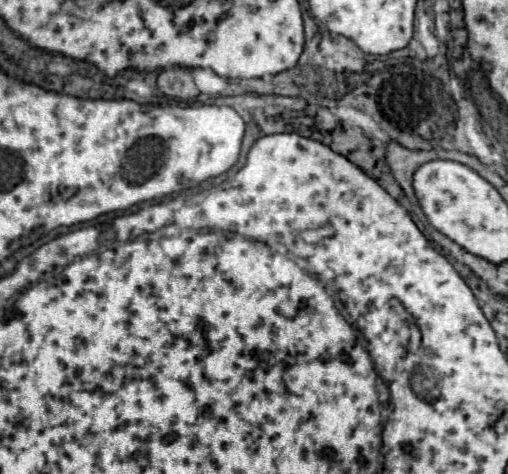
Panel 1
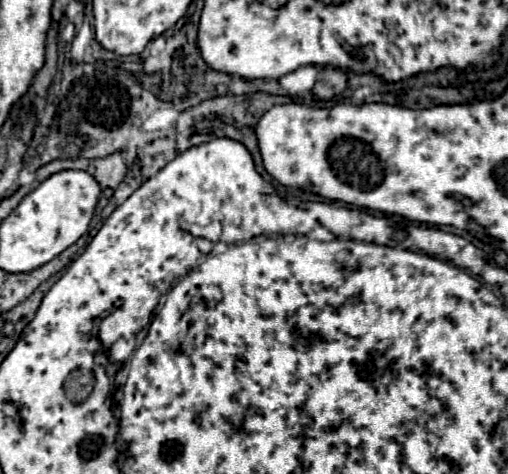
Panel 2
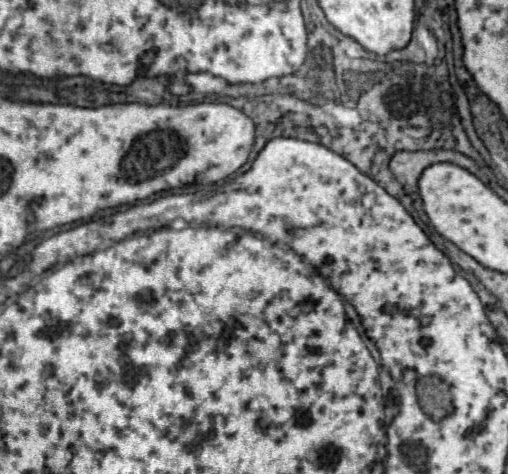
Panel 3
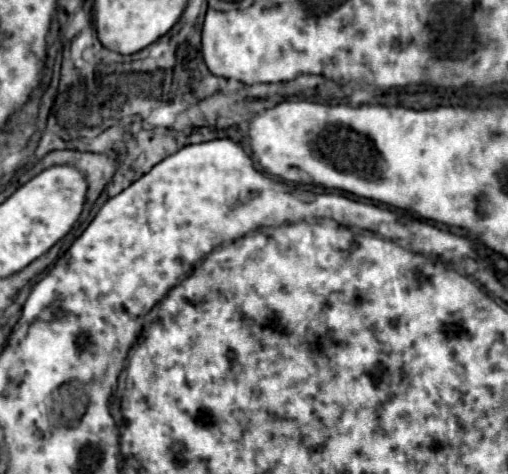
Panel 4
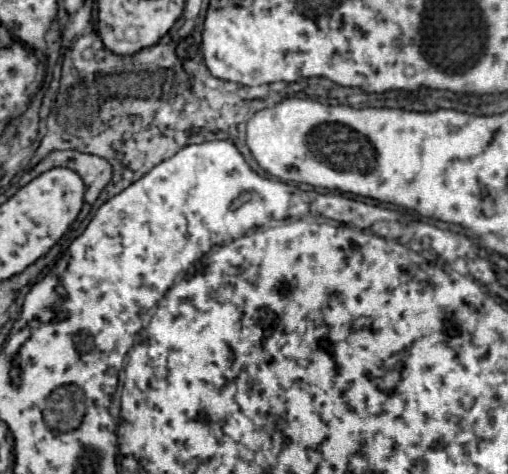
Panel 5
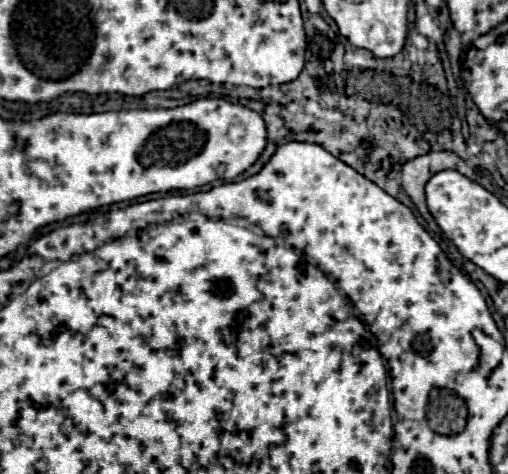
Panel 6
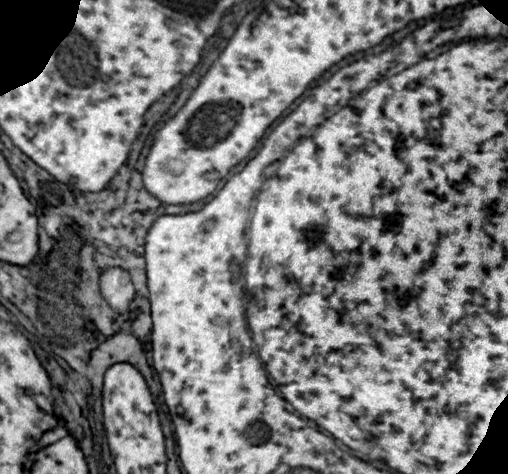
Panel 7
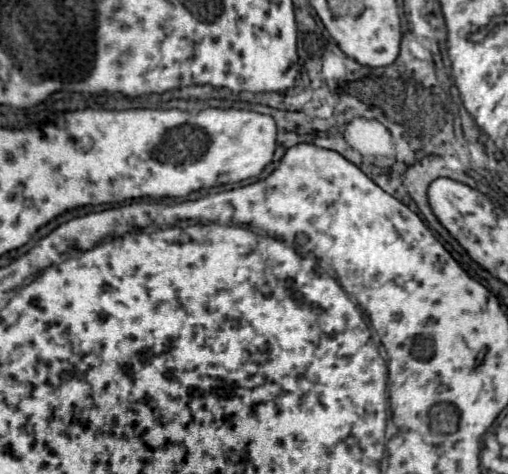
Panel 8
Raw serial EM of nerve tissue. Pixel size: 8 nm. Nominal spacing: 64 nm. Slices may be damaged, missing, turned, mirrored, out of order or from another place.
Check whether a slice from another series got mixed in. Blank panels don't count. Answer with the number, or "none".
none

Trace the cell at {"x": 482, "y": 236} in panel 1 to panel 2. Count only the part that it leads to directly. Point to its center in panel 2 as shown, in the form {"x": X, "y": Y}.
{"x": 59, "y": 212}

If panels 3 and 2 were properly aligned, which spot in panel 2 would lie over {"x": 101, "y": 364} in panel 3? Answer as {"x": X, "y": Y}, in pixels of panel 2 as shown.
{"x": 398, "y": 357}

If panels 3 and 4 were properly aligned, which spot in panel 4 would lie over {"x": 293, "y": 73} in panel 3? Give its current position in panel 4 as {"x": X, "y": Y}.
{"x": 214, "y": 73}

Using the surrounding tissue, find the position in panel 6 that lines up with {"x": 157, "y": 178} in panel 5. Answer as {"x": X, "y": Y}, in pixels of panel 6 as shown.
{"x": 350, "y": 178}

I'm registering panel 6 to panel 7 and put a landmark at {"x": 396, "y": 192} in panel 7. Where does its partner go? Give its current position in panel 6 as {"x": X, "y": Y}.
{"x": 147, "y": 336}

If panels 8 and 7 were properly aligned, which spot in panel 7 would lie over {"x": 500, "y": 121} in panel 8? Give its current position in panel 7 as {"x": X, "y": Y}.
{"x": 35, "y": 394}

